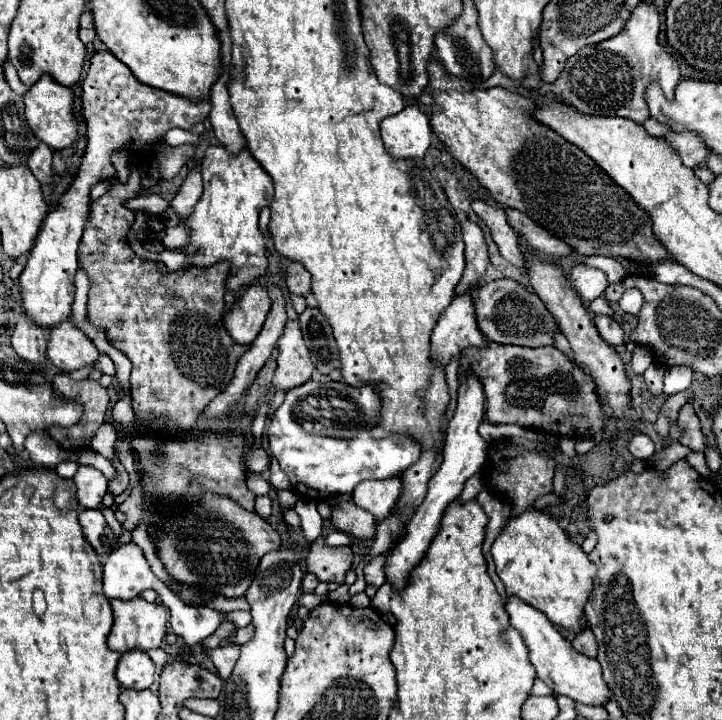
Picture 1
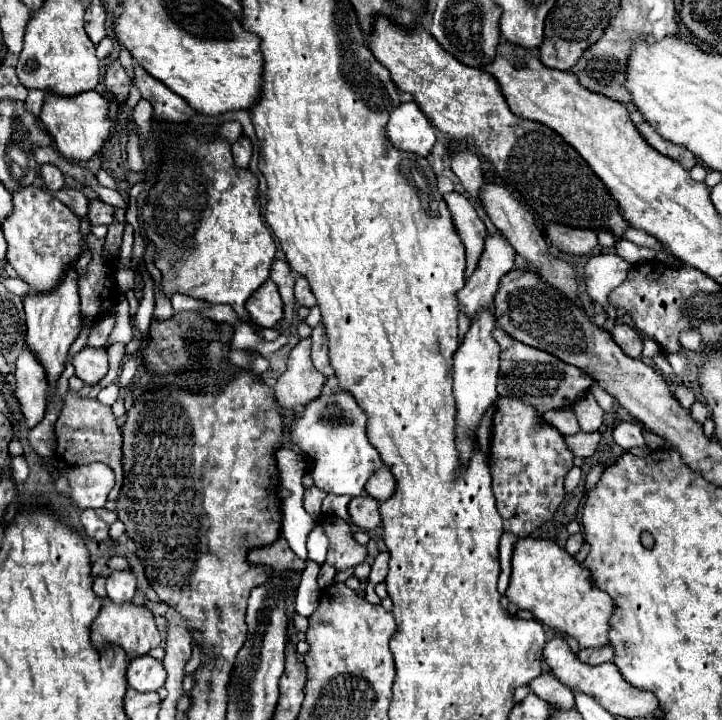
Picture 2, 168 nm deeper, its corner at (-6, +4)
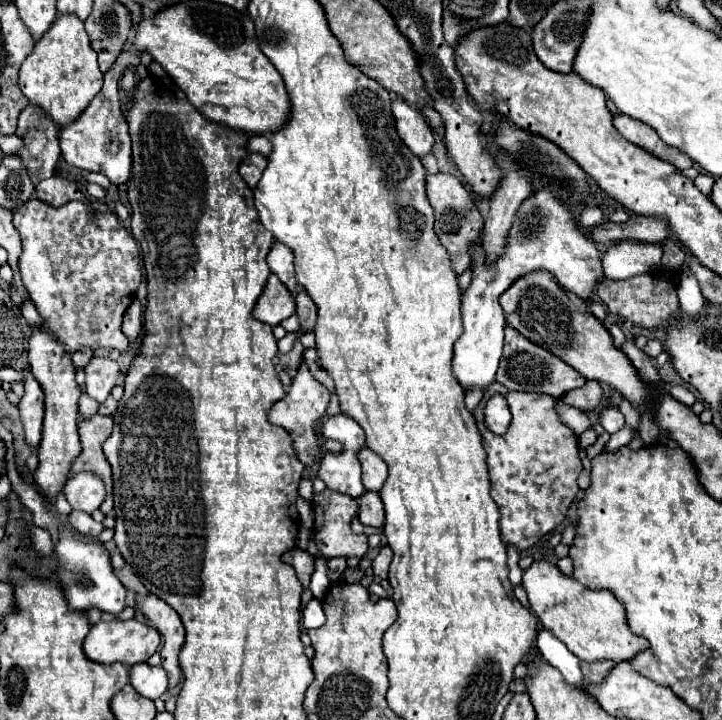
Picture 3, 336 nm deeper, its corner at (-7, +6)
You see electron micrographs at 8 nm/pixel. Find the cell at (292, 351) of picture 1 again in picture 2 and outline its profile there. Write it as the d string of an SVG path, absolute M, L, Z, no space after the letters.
M300 338L288 356L286 372L274 384L276 400L284 410L300 408L322 392L324 376L310 360L310 344L310 338Z

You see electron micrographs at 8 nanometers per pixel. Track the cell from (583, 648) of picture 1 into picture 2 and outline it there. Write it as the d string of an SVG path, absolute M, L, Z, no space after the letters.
M606 646L606 648L584 648L578 652L578 658L586 664L602 664L602 662L610 662L614 656L612 648Z

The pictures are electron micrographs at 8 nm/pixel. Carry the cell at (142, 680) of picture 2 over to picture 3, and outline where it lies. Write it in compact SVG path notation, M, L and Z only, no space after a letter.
M135 664L135 666L131 666L129 678L131 678L131 686L143 698L157 700L167 692L167 674L161 666Z

